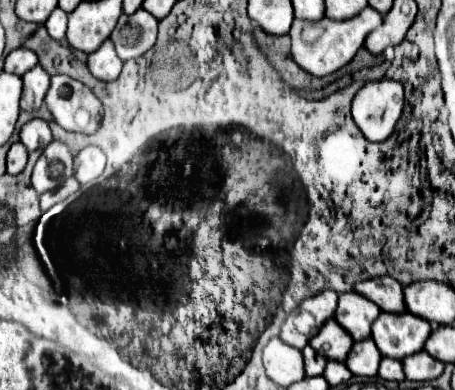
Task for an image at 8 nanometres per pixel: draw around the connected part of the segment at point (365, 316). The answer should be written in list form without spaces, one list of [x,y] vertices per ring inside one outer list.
[[[348,291],[338,299],[338,309],[334,313],[334,319],[354,341],[362,341],[370,337],[368,331],[378,315],[380,309],[374,303],[368,303],[368,299],[364,299],[362,295]]]

